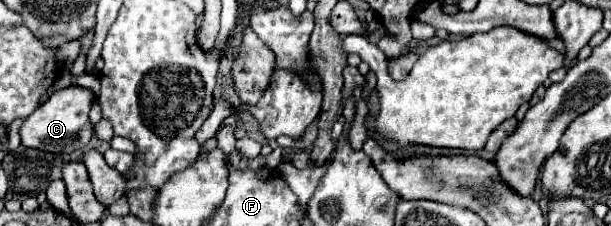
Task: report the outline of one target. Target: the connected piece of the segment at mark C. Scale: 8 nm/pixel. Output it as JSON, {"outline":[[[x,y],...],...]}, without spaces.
{"outline":[[[69,86],[63,90],[55,90],[45,100],[45,104],[41,104],[35,112],[31,112],[23,120],[19,128],[21,146],[43,150],[43,152],[57,152],[57,154],[75,152],[75,150],[85,148],[93,136],[93,126],[89,122],[89,110],[91,110],[93,100],[95,100],[95,94],[81,86]]]}

